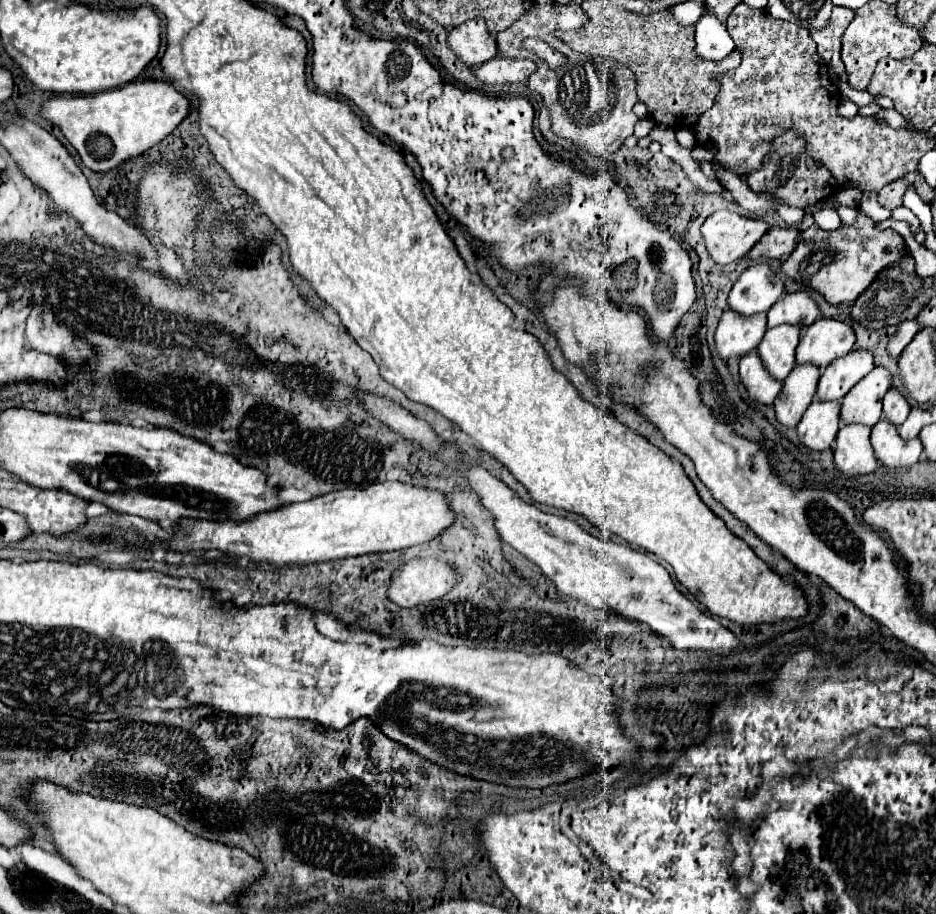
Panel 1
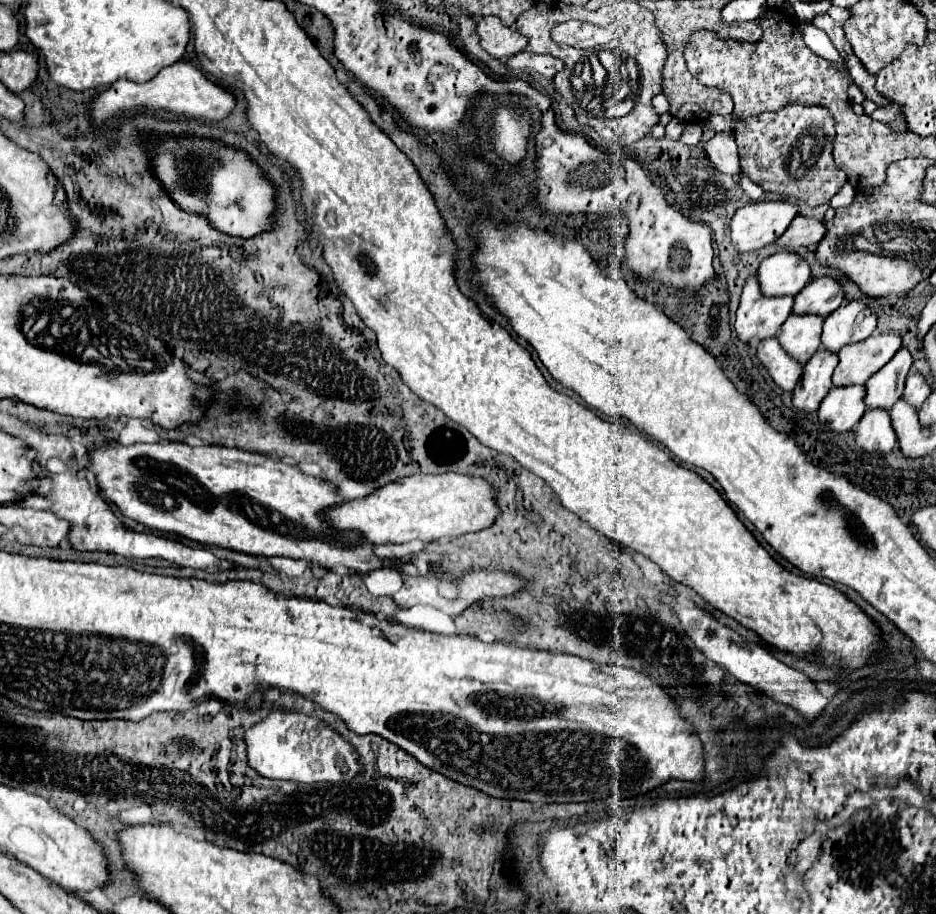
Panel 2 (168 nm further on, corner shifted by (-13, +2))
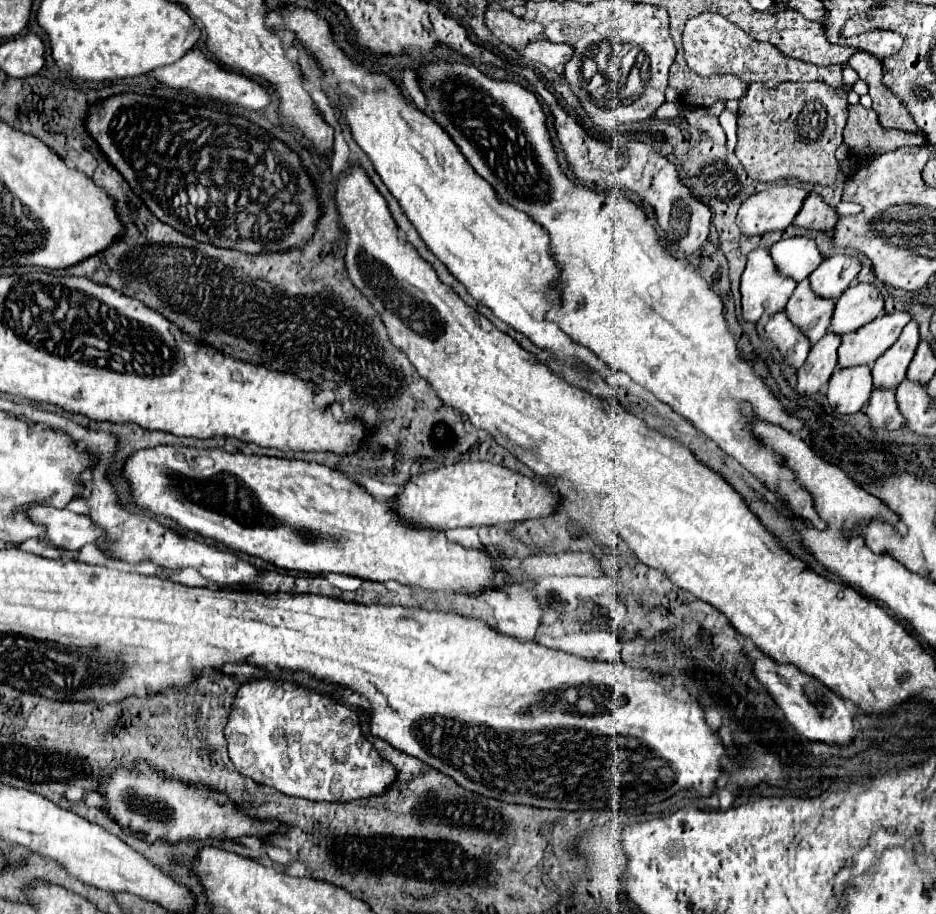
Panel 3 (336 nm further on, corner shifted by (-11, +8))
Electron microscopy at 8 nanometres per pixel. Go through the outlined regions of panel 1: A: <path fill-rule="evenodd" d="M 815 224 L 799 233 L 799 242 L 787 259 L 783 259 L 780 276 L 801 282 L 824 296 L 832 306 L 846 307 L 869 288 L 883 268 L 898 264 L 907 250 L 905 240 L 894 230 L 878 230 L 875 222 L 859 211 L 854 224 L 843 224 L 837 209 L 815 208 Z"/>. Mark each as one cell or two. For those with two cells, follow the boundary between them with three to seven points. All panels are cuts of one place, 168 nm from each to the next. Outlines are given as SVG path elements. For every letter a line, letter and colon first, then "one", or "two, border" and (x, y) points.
A: two, border (815, 224), (826, 230), (836, 229), (842, 224)

